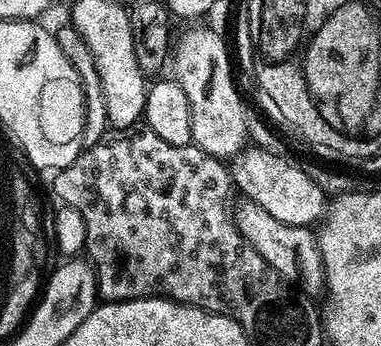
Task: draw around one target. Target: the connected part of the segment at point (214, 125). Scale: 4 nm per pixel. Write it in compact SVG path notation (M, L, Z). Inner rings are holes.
M196 27L188 31L174 47L174 78L192 106L192 143L206 154L213 151L232 151L239 156L245 150L240 144L240 114L246 111L246 104L240 100L240 91L232 80L234 59L230 47L216 31L208 27Z

